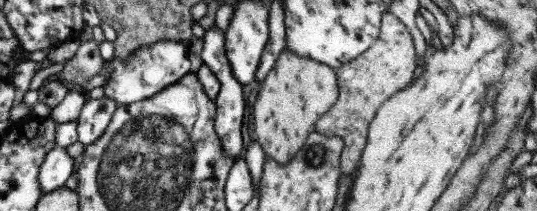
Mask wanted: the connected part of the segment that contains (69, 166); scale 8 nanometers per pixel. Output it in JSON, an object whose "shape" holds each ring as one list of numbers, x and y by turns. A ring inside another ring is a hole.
{"shape":[[53,147,41,163,39,184,41,194,49,194,66,184,66,180,73,174,74,158,67,153,66,147]]}

